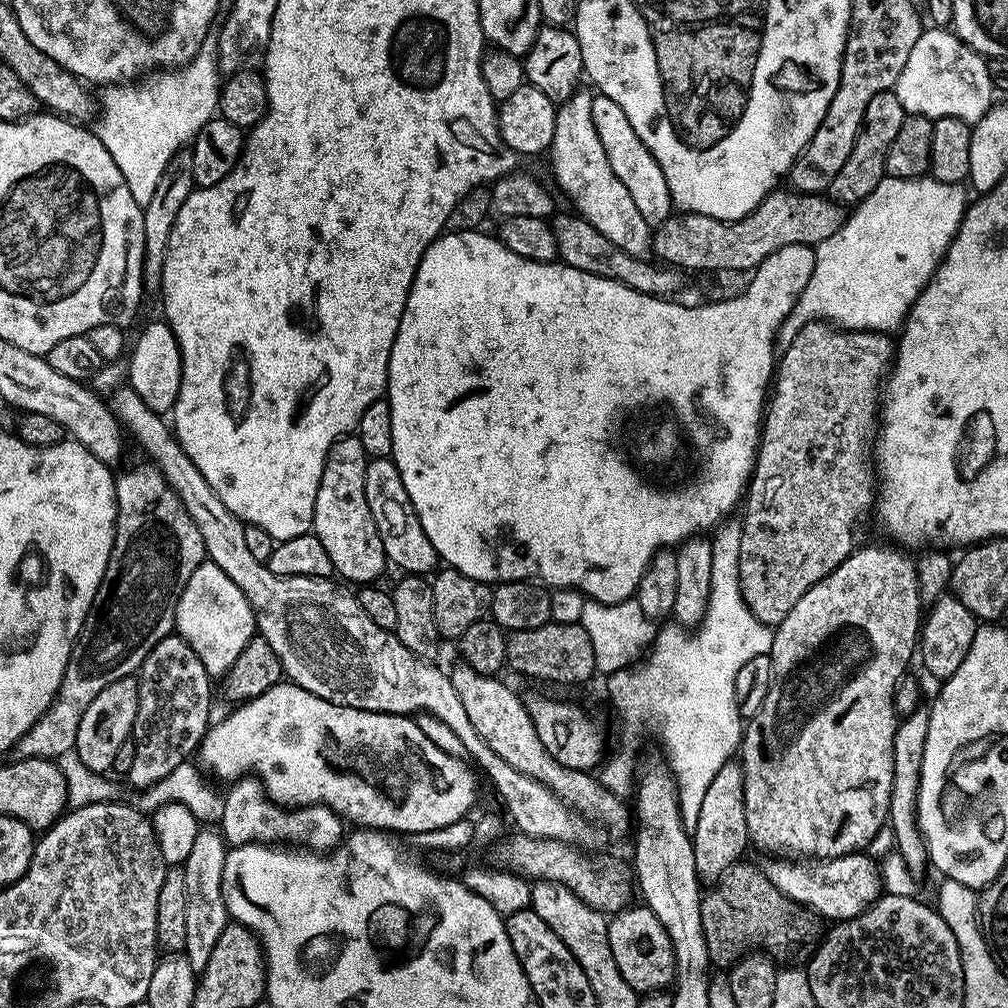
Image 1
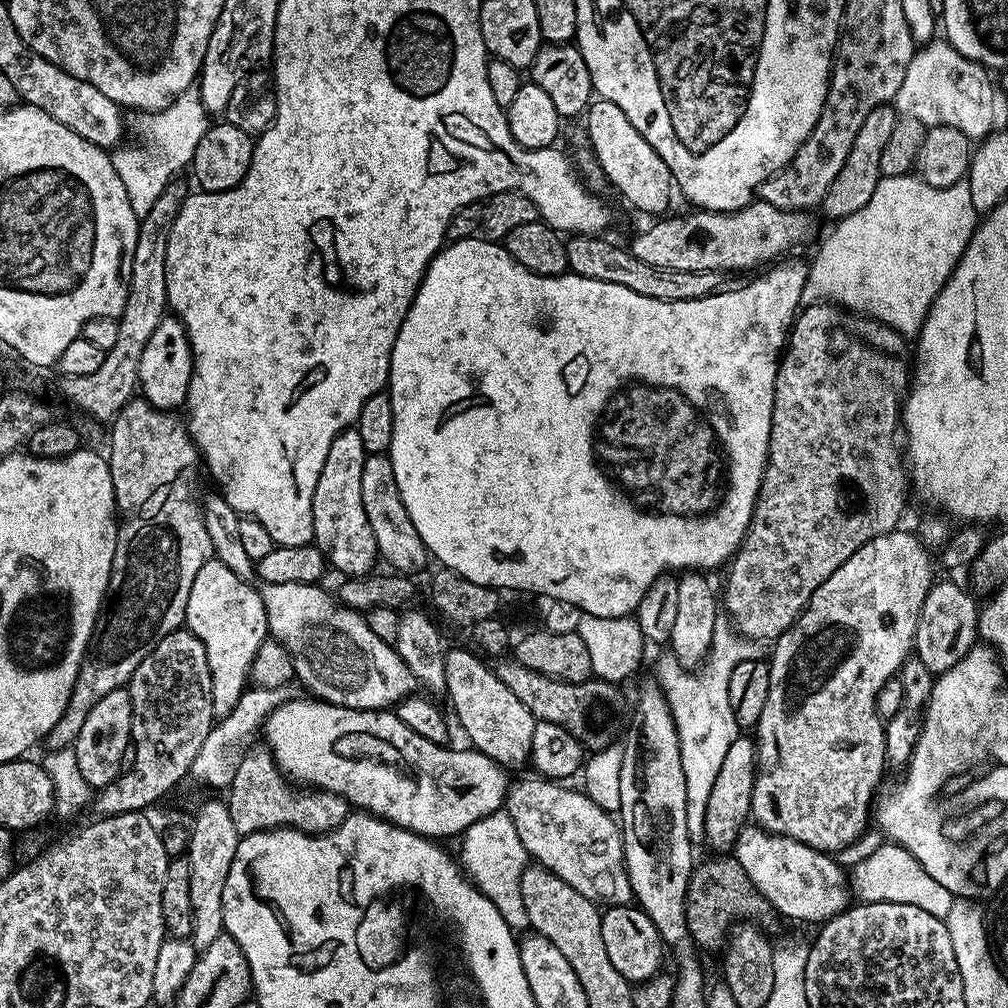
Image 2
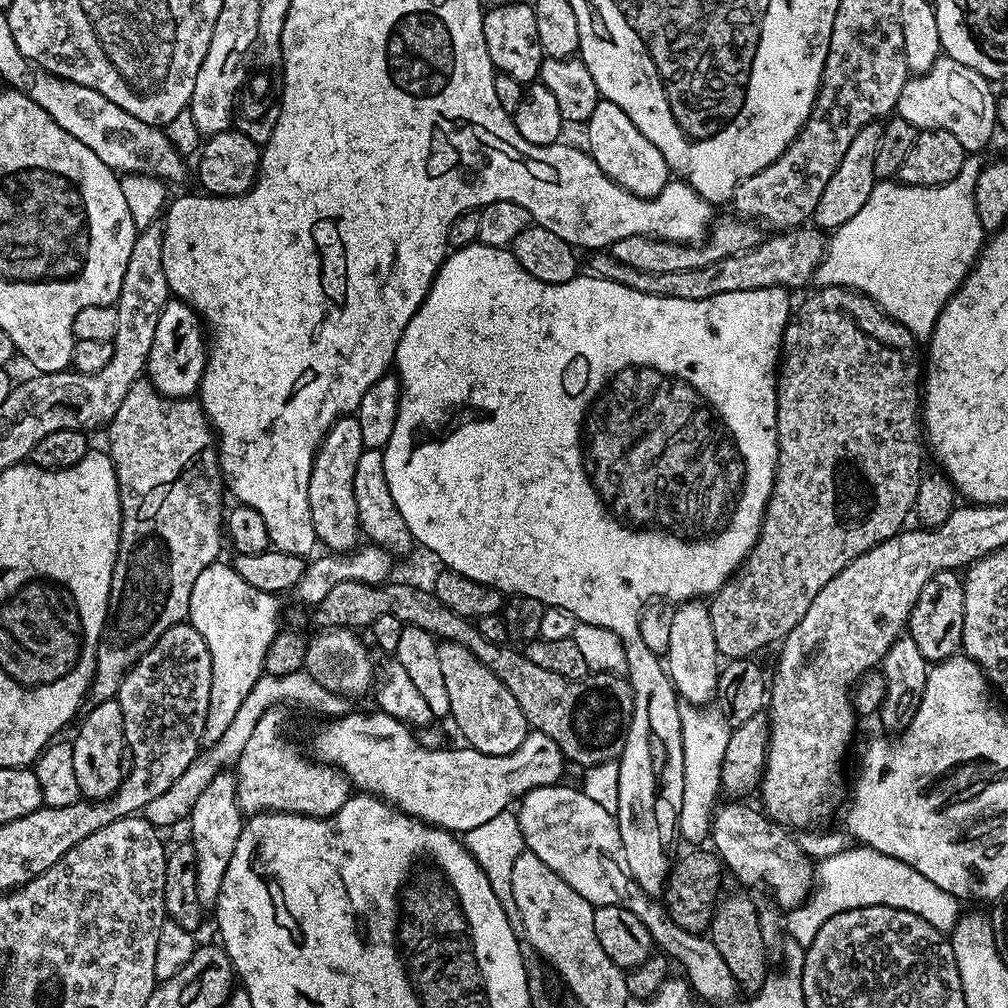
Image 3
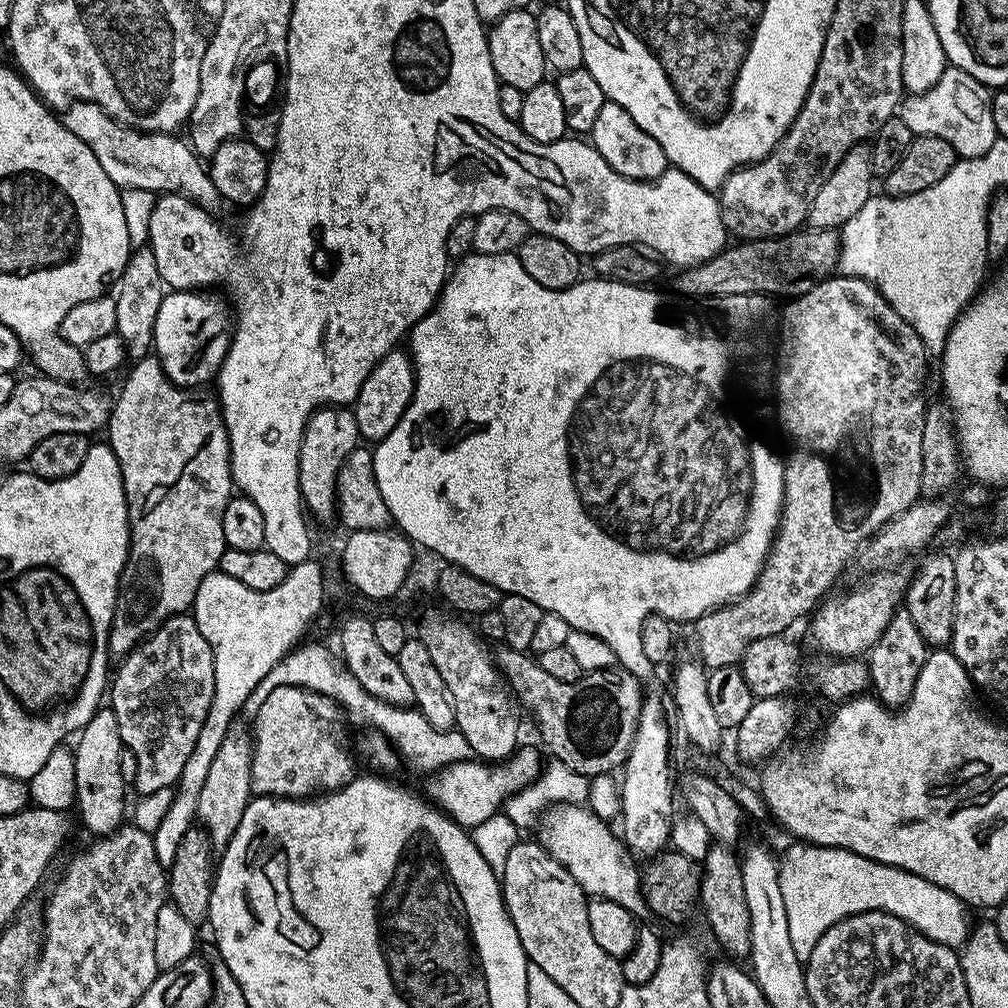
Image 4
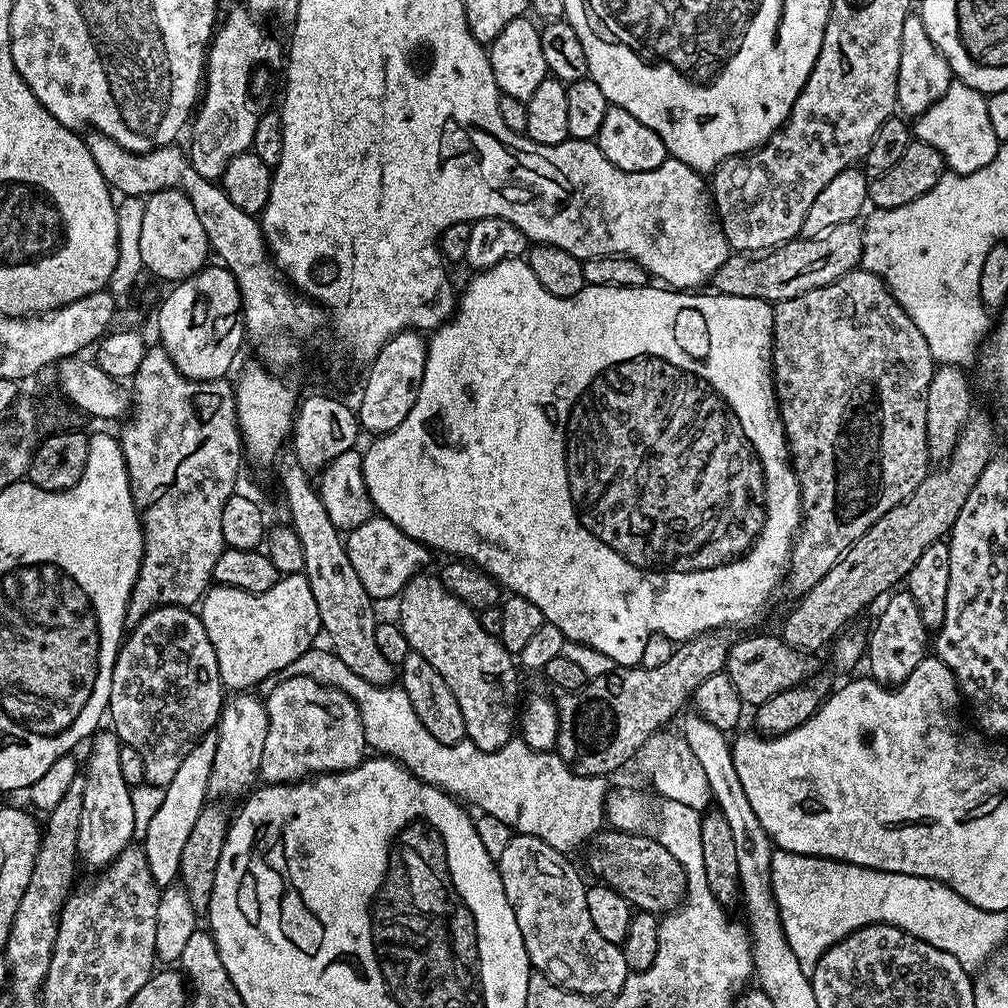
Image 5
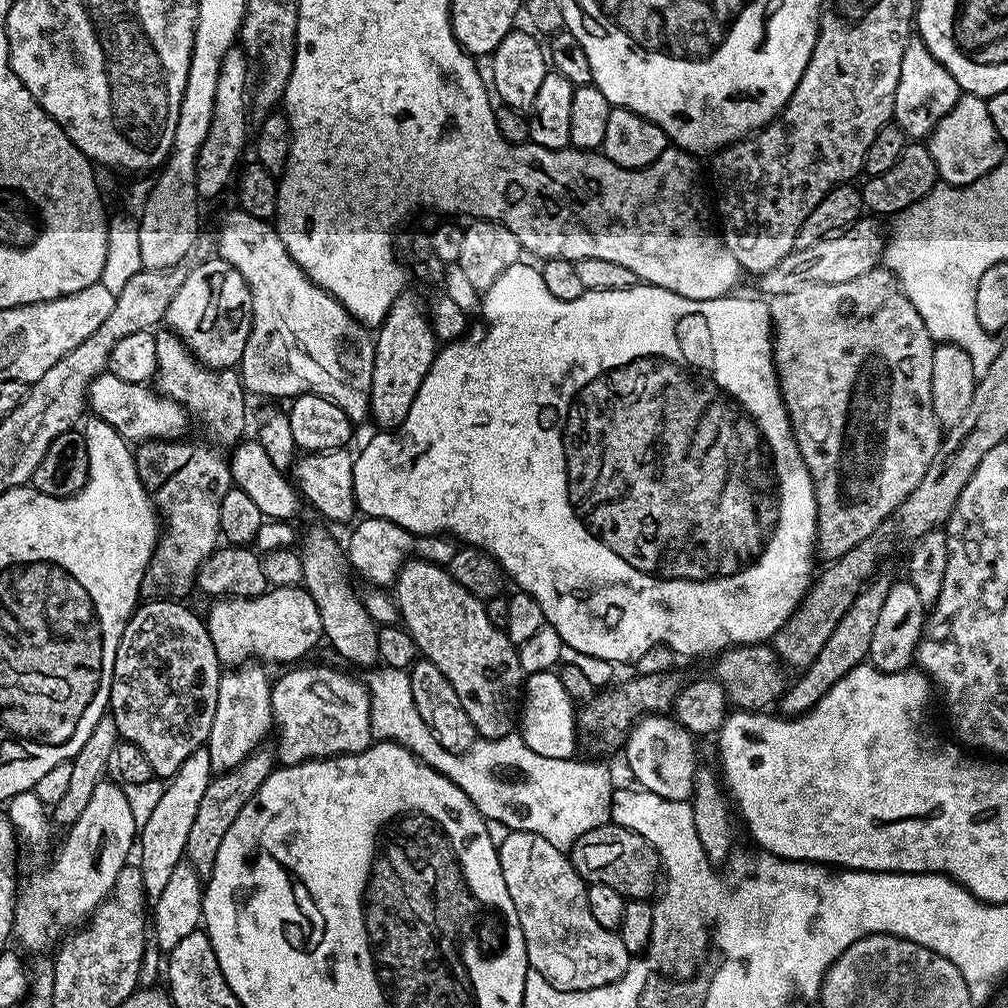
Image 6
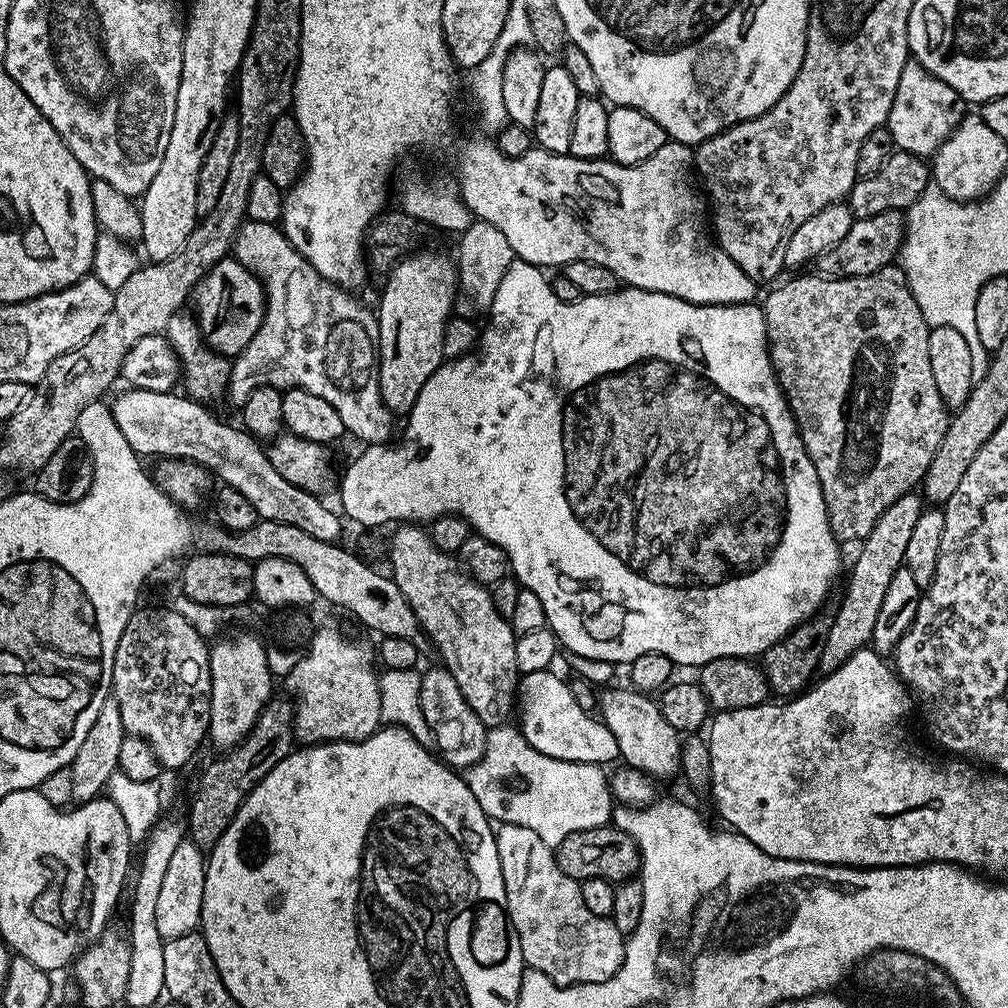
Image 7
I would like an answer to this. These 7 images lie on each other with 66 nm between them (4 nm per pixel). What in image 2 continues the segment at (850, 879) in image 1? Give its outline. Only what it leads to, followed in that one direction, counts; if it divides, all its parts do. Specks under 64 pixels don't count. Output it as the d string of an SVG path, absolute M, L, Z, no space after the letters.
M745 826L740 829L734 845L734 859L740 863L746 878L766 898L766 902L777 913L781 912L788 920L817 920L823 922L832 919L839 912L849 907L850 880L835 864L831 855L819 852L789 836L774 836L759 826Z

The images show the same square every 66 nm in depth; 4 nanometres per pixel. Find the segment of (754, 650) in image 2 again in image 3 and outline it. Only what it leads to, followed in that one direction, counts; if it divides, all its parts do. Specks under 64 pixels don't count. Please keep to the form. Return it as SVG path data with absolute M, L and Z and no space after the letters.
M684 704L679 710L684 743L684 797L680 811L679 835L688 840L707 841L710 836L716 795L721 795L722 758L726 754L726 742L730 725L724 713L715 707L697 708Z

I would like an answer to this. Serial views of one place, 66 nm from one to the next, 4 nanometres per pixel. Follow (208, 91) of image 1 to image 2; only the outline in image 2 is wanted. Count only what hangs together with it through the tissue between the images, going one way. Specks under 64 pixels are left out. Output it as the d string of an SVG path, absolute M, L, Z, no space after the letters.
M195 87L188 88L162 111L139 113L135 118L136 132L146 144L121 147L111 157L118 178L126 189L131 209L139 218L150 212L165 186L181 173L180 168L191 165L194 151L208 129L210 118L202 106L200 91Z

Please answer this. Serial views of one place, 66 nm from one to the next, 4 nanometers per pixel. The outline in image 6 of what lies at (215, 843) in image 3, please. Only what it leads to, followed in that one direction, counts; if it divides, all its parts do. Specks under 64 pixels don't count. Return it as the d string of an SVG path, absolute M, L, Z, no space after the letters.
M236 666L225 671L218 682L218 706L214 710L214 723L206 745L210 766L217 772L241 764L250 753L265 743L264 738L273 731L272 684L270 676L260 666Z

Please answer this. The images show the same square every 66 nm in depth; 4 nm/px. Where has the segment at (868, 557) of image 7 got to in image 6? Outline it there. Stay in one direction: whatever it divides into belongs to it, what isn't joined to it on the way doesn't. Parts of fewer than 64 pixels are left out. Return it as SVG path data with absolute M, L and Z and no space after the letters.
M877 574L864 585L863 590L854 598L850 610L842 614L842 622L834 626L834 634L830 634L830 639L826 641L826 646L818 654L818 658L809 668L803 669L796 681L791 681L790 687L778 701L778 708L785 717L801 716L809 708L813 708L824 695L854 666L865 663L868 660L870 650L870 638L874 634L874 625L878 623L878 613L882 611L882 602L886 602L886 594L890 586L894 583L893 577Z

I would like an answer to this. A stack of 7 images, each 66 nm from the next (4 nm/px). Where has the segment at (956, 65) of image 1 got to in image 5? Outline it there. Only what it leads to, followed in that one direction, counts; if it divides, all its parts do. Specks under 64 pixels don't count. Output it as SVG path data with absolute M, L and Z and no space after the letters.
M953 82L946 90L946 94L942 94L942 98L938 98L934 106L930 106L930 110L915 117L915 139L934 146L942 154L945 165L959 176L972 174L974 170L982 170L982 166L994 162L1001 146L1000 139L990 126L987 105L988 96L985 93L965 84Z

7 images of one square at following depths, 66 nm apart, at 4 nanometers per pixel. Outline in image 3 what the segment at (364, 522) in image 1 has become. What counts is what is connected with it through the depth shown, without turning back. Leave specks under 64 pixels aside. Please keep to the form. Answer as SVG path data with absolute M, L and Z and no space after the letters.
M355 415L341 416L328 428L324 440L316 450L310 470L310 518L314 518L317 541L329 553L343 554L361 543L362 533L358 522L358 506L354 502L354 470L358 458L364 453L362 430Z

